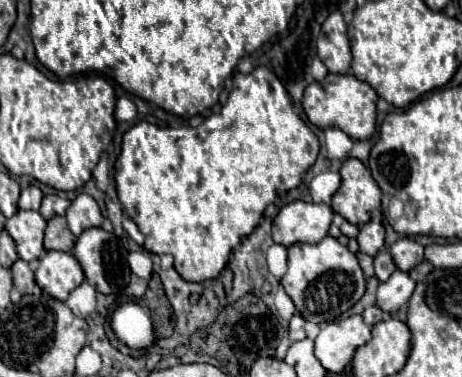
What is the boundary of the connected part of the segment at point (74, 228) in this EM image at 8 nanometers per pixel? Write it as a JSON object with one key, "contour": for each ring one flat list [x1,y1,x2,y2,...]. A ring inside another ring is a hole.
{"contour":[[79,194,67,208,67,222,69,222,69,230,75,236,79,236,87,228,101,226,103,214,97,202,89,194]]}

